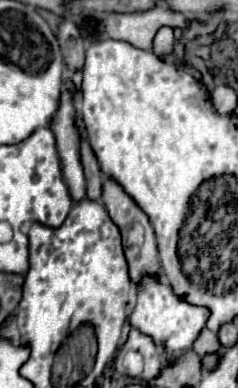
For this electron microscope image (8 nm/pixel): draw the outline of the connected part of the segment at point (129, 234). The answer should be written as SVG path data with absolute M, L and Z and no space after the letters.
M105 178L103 180L103 204L107 206L107 212L111 210L111 220L119 226L121 236L123 236L123 250L125 250L125 258L129 262L129 274L133 284L139 282L139 278L143 274L161 274L159 268L159 256L157 256L157 242L155 242L155 234L153 234L153 226L147 218L147 214L135 204L135 200L121 188L119 182L115 182L113 178Z

